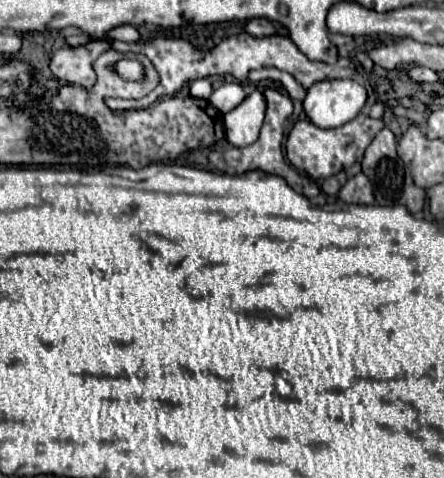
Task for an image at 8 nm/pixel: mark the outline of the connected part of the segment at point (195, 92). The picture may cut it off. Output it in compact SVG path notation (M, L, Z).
M195 79L189 83L189 93L191 97L199 97L199 99L209 99L211 95L211 83L207 79Z

